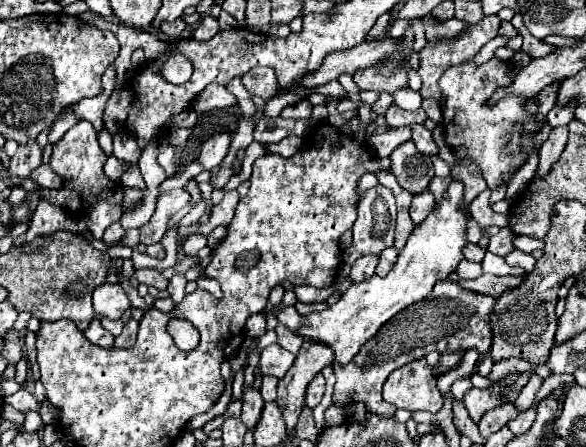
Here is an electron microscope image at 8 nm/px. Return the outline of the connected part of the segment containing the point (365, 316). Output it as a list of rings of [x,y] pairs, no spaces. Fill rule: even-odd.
[[[451,182],[447,188],[447,198],[435,202],[433,212],[415,226],[407,244],[397,256],[395,266],[385,278],[369,278],[363,282],[355,282],[349,290],[339,298],[337,304],[325,308],[323,312],[307,314],[307,324],[299,328],[297,334],[327,342],[335,350],[335,362],[347,364],[359,352],[359,348],[397,312],[423,300],[435,286],[437,280],[447,280],[463,260],[463,246],[467,244],[467,222],[471,220],[469,204],[461,210],[463,204],[463,182]],[[379,292],[379,294],[377,294]]]

